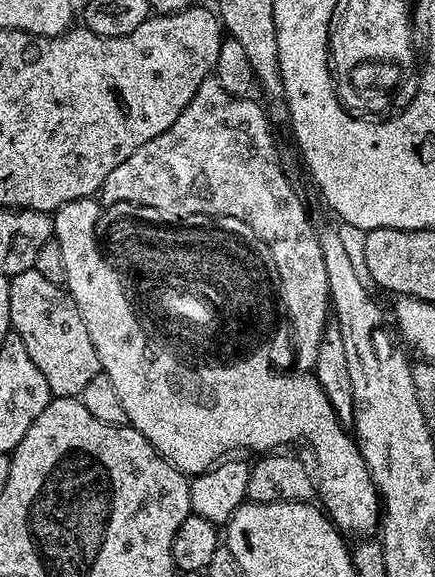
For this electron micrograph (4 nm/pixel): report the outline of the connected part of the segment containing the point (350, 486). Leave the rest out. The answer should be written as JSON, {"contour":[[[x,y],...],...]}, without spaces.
{"contour":[[[94,198],[73,200],[60,206],[52,216],[53,239],[58,241],[60,251],[64,253],[64,287],[76,302],[84,318],[84,326],[88,326],[88,335],[92,337],[92,346],[96,346],[102,372],[112,378],[112,386],[116,386],[116,394],[124,406],[129,427],[144,434],[144,438],[152,442],[152,446],[167,462],[187,474],[206,472],[223,458],[241,453],[238,452],[241,448],[246,452],[258,452],[254,454],[270,454],[281,449],[278,448],[281,444],[307,440],[314,451],[316,496],[326,515],[343,533],[373,533],[370,531],[373,528],[375,531],[380,524],[378,491],[362,451],[358,449],[357,440],[338,420],[332,402],[328,402],[324,390],[313,375],[289,376],[283,370],[263,366],[255,360],[249,360],[247,364],[234,364],[231,368],[190,372],[182,368],[182,364],[174,364],[170,356],[152,354],[146,340],[142,340],[138,324],[134,324],[134,316],[130,316],[130,308],[126,308],[126,300],[122,300],[122,292],[118,292],[118,284],[114,284],[114,276],[110,276],[110,268],[106,268],[100,259],[96,230],[103,210],[103,205]]]}

